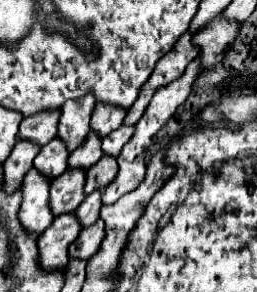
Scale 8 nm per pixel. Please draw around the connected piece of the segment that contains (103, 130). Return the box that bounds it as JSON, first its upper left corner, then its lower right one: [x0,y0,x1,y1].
[89,104,125,138]

